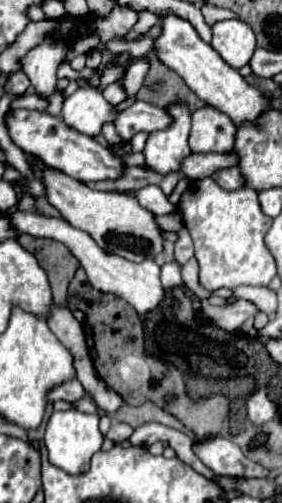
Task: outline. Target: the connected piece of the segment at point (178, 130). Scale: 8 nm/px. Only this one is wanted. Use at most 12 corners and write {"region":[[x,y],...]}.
{"region":[[168,107],[174,123],[150,133],[146,165],[160,173],[180,173],[188,147],[190,113]]}

